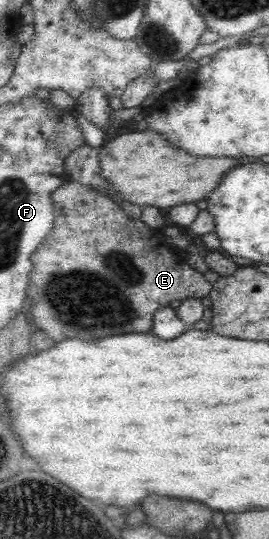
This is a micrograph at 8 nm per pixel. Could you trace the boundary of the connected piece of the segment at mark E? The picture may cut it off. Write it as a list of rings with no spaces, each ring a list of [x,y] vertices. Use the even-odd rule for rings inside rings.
[[[68,180],[63,183],[57,190],[51,194],[53,199],[53,207],[55,209],[54,227],[51,227],[49,234],[39,244],[39,248],[31,254],[31,261],[33,261],[33,267],[31,267],[29,274],[29,283],[27,283],[27,294],[31,296],[31,303],[29,308],[30,318],[33,321],[35,328],[41,328],[47,331],[47,334],[54,340],[59,342],[65,339],[81,338],[81,340],[91,340],[91,338],[99,338],[99,336],[111,336],[111,334],[129,334],[129,332],[151,332],[153,318],[155,312],[159,309],[170,307],[173,301],[183,301],[189,298],[199,299],[210,296],[212,290],[212,284],[207,282],[204,274],[201,274],[195,269],[192,269],[187,264],[186,260],[177,252],[172,256],[172,251],[175,251],[175,247],[171,248],[167,252],[161,250],[145,250],[145,248],[151,248],[151,246],[159,246],[157,242],[151,244],[157,236],[163,236],[159,230],[149,228],[141,222],[131,222],[125,218],[125,214],[121,212],[121,209],[115,208],[116,204],[113,204],[109,197],[95,192],[89,186],[79,184],[77,181]]]

